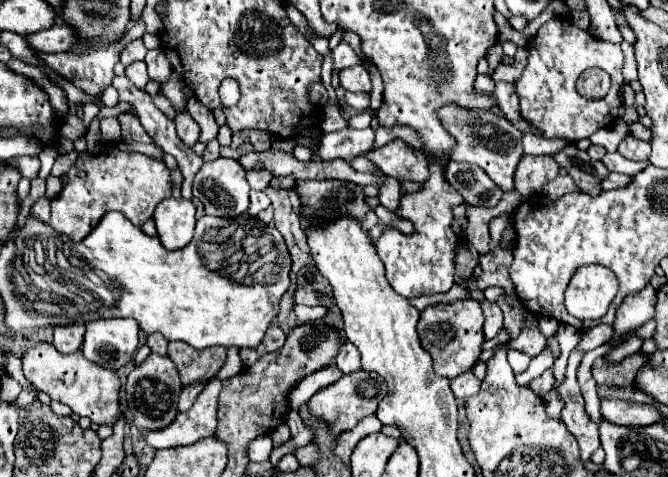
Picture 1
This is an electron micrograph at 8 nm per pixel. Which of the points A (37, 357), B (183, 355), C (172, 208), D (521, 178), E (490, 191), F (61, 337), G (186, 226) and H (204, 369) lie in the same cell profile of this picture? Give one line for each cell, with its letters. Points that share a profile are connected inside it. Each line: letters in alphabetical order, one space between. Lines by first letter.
A
B H
C G
D
E
F

